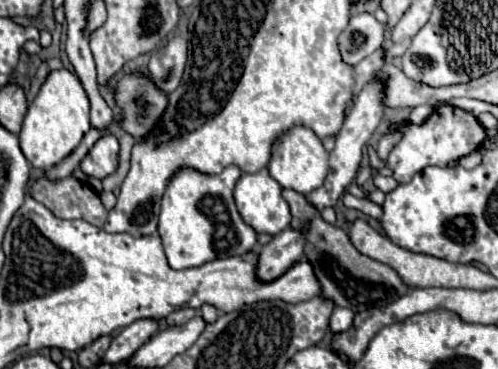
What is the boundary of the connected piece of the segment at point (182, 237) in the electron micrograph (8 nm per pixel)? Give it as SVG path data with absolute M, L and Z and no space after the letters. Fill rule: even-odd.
M228 166L222 174L214 176L194 170L176 172L162 198L158 220L158 234L164 242L172 268L194 268L216 258L240 256L248 250L254 250L256 232L244 224L234 204L234 186L240 176L242 172L238 166Z

